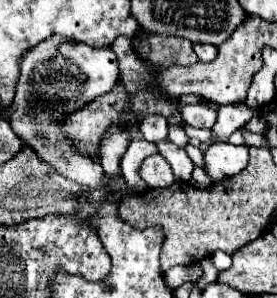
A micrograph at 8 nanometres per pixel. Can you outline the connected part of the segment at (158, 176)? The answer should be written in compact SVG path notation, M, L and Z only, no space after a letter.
M160 153L146 157L146 165L140 167L140 175L148 187L170 187L174 183L174 173Z

